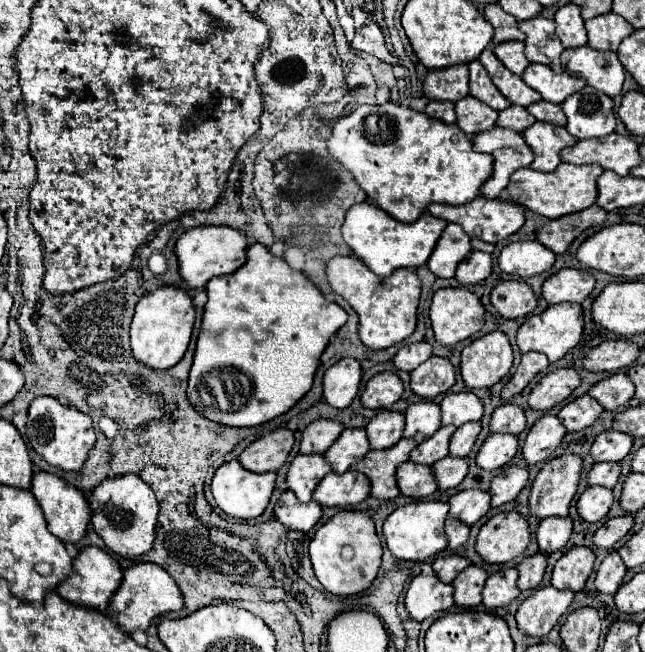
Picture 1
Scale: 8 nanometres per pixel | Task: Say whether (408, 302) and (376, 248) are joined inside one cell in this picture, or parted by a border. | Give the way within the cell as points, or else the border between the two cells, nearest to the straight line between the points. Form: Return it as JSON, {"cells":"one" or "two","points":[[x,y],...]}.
{"cells":"two","points":[[352,254],[358,256],[372,272],[383,277],[388,277],[399,269],[415,269]]}

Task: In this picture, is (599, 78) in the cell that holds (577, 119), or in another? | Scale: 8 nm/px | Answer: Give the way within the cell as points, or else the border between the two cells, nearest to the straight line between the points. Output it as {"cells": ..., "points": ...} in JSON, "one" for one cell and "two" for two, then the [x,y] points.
{"cells":"two","points":[[587,85],[593,86],[594,88],[600,90],[600,92],[604,92],[604,94],[610,96],[610,98],[613,98]]}

